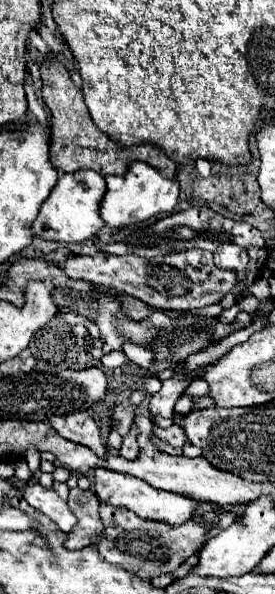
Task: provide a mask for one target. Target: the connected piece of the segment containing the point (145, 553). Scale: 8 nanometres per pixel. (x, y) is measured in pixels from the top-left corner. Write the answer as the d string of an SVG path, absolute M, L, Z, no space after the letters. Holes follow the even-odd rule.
M99 501L99 511L101 511L101 521L105 523L105 531L99 537L97 549L101 553L103 561L109 563L117 563L121 567L125 567L127 571L133 571L141 577L157 577L163 573L171 573L175 571L187 557L195 555L203 541L205 541L205 533L209 531L211 525L215 525L219 521L219 513L217 513L217 505L211 503L199 503L197 513L207 519L207 525L199 525L195 521L183 523L183 525L169 525L169 523L159 523L159 521L149 521L149 519L141 519L139 515L135 515L133 511L125 509L125 507L115 507L107 501ZM111 523L113 523L113 541L111 541Z

